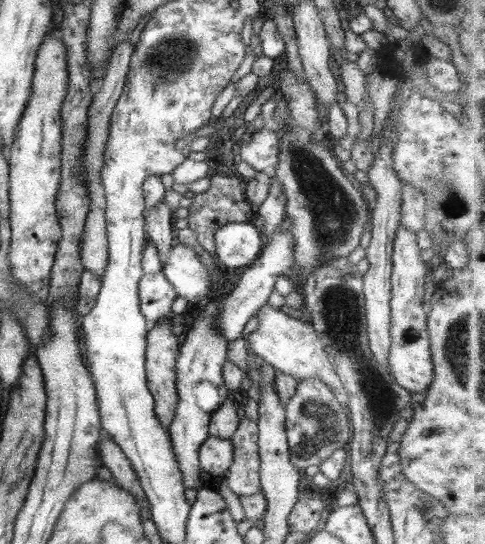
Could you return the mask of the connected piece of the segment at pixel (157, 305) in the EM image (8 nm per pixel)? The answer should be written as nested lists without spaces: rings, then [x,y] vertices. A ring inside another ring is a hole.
[[[143,274],[138,285],[138,294],[140,310],[149,330],[166,317],[174,317],[171,304],[178,295],[165,274]]]

